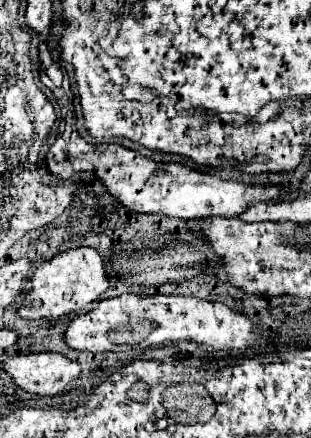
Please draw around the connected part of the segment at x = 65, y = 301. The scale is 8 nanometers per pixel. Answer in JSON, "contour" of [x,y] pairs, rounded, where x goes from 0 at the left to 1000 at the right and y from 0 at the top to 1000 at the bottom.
{"contour":[[[244,564],[219,568],[161,596],[141,596],[103,628],[103,664],[84,678],[84,692],[58,705],[77,728],[186,728],[232,710],[257,710],[309,687],[354,655],[354,628],[334,614],[328,578],[302,564]]]}

